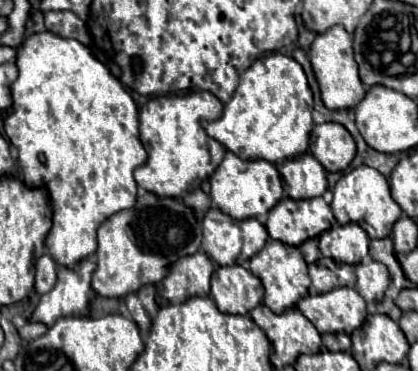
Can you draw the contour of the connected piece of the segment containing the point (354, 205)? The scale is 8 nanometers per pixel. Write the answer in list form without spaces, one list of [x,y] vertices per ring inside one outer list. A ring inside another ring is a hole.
[[[360,165],[340,177],[340,181],[334,187],[332,211],[334,211],[334,217],[338,223],[358,223],[372,239],[390,237],[392,225],[402,215],[400,205],[390,195],[386,177],[368,165]]]

